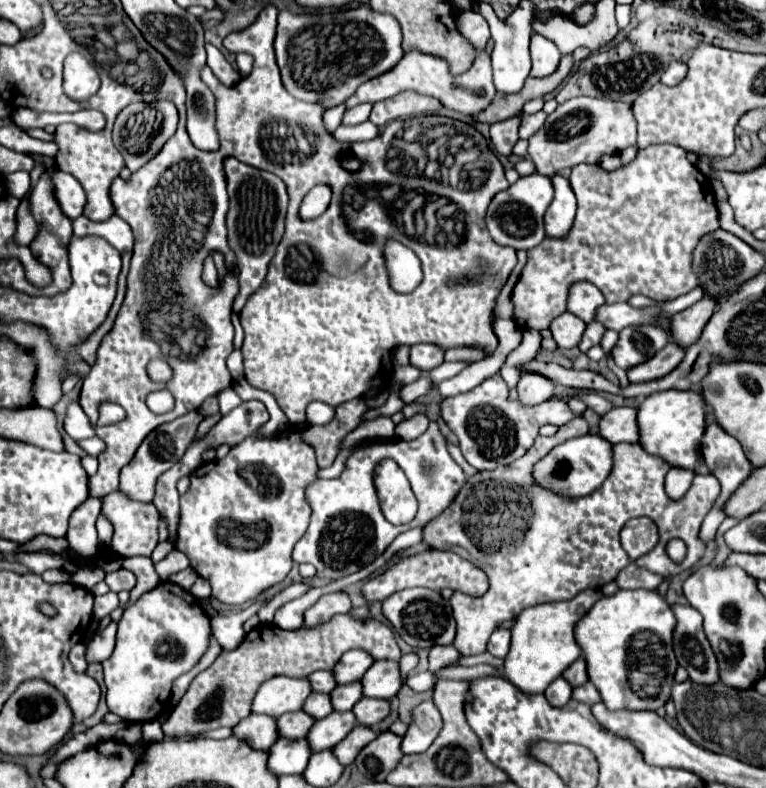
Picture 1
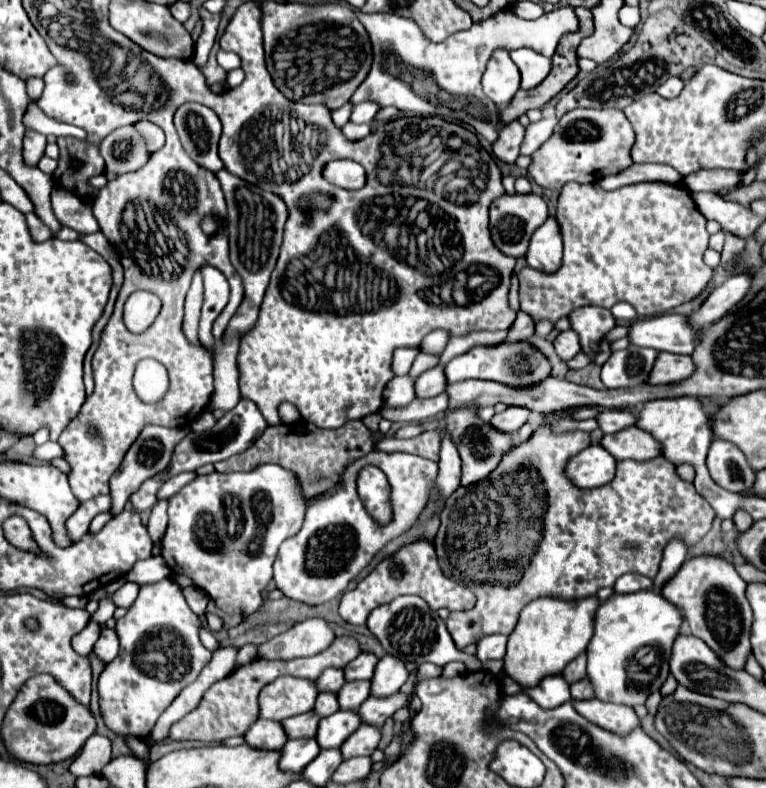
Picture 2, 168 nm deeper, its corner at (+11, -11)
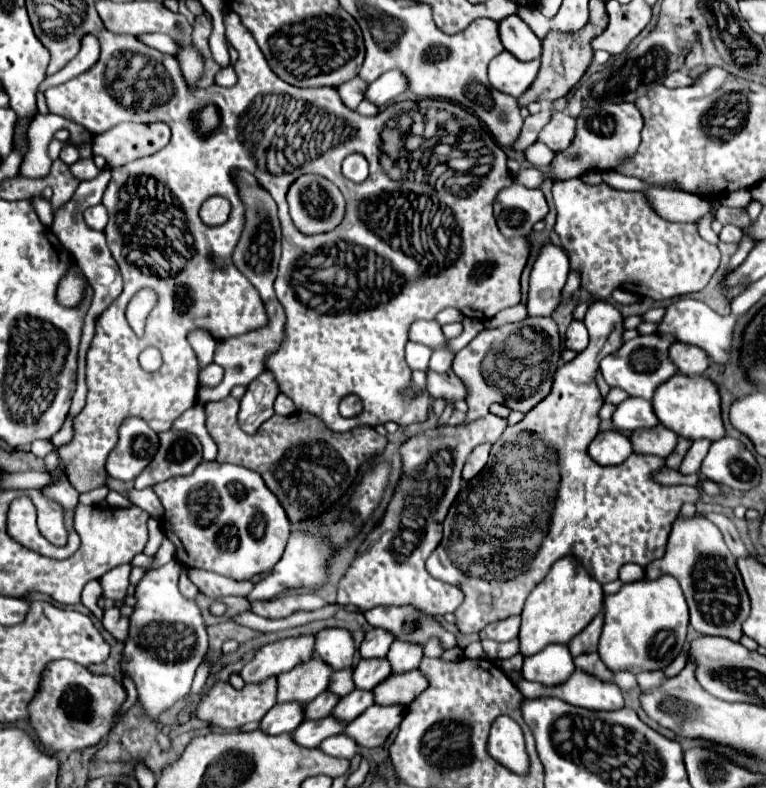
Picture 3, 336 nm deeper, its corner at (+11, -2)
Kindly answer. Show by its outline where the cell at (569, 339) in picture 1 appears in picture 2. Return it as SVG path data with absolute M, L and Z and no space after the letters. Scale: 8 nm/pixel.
M564 330L556 336L554 340L554 348L556 348L556 354L568 362L570 358L574 358L578 352L580 352L580 342L578 342L578 336L574 330Z

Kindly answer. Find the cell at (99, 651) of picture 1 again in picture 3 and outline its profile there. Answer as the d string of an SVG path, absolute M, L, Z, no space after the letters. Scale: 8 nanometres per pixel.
M118 607L106 609L104 617L102 617L102 625L106 627L106 631L110 631L118 641L124 641L128 637L128 627L130 627L130 619L120 615Z

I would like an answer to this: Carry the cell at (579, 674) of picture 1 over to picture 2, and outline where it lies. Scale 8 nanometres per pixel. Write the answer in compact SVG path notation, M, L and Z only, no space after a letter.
M584 654L576 656L576 660L572 660L572 662L564 668L562 676L564 676L564 680L566 680L568 684L580 682L580 680L586 676L586 656L584 656Z

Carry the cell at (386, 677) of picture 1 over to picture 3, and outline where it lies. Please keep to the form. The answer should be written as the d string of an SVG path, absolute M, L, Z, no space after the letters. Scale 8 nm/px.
M394 641L390 651L388 651L388 659L392 663L394 673L418 669L422 657L424 657L424 645L418 645L418 643Z

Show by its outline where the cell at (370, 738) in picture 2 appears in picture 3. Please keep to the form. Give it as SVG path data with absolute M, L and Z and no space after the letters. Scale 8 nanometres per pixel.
M372 705L354 721L348 723L346 735L350 735L360 747L380 747L388 739L388 735L400 725L406 707L392 705L380 707Z

